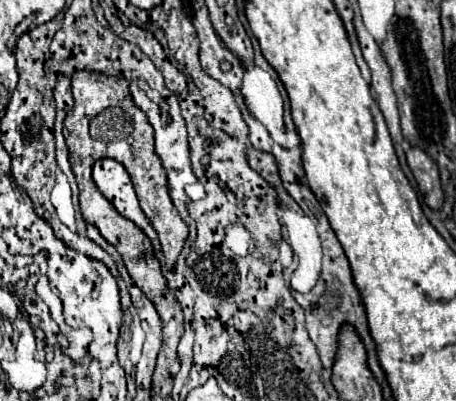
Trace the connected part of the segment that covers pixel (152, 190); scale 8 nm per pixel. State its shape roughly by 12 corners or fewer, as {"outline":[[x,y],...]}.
{"outline":[[75,71],[65,141],[77,185],[129,169],[173,271],[189,229],[129,83]]}

